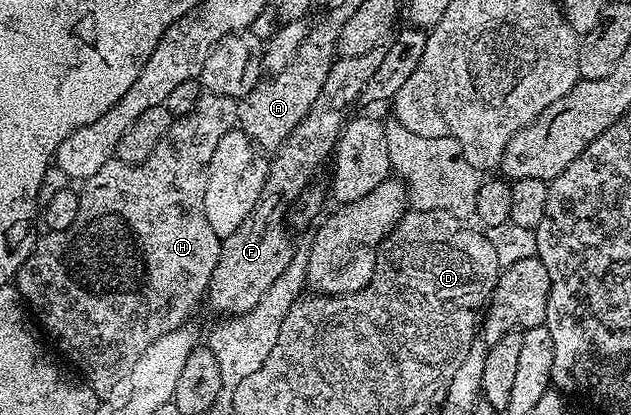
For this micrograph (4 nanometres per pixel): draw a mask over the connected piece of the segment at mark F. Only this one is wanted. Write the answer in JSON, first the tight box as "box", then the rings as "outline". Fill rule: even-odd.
{"box":[207,45,386,315],"outline":[[[380,45],[363,55],[338,56],[331,71],[327,71],[327,80],[323,82],[323,91],[319,91],[319,99],[311,103],[311,111],[303,115],[303,123],[299,123],[299,127],[295,127],[295,131],[291,131],[289,138],[276,150],[274,157],[277,158],[268,162],[259,203],[255,203],[251,215],[247,215],[238,229],[231,231],[231,235],[221,243],[219,263],[207,294],[207,305],[209,301],[210,307],[221,313],[219,315],[251,311],[291,263],[295,241],[293,237],[289,238],[289,211],[301,194],[314,184],[316,177],[313,176],[321,162],[332,158],[341,129],[350,116],[349,108],[357,100],[362,100],[367,83],[371,83],[371,75],[375,75],[379,63],[383,63],[385,50],[386,46]]]}

